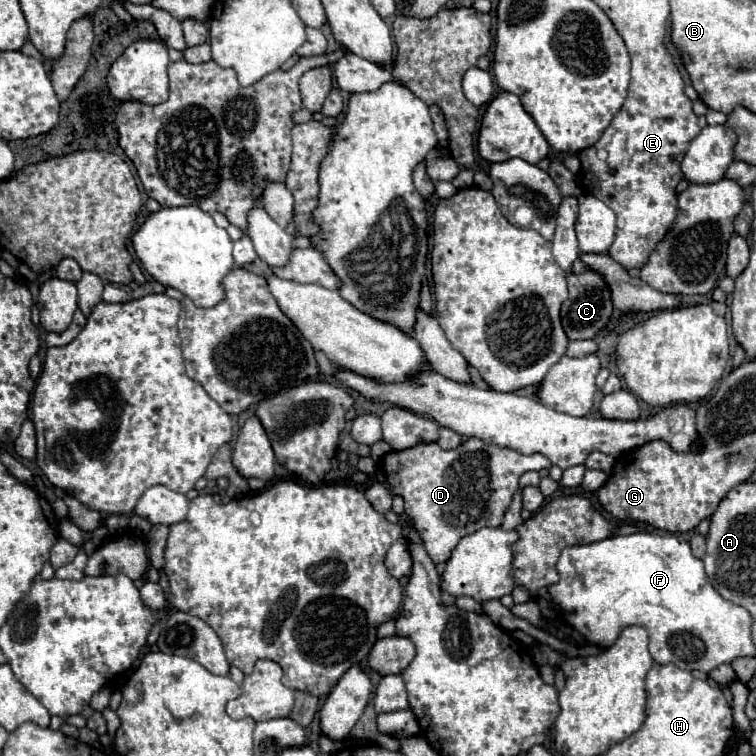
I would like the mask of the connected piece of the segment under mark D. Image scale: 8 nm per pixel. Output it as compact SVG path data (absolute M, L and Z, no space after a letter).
M469 438L453 450L421 442L407 450L387 452L379 460L379 468L387 476L389 492L403 498L405 514L411 518L409 528L421 536L423 548L433 562L447 562L451 550L463 536L483 526L501 526L521 474L549 466L543 454L523 456L509 448L485 444L479 438Z

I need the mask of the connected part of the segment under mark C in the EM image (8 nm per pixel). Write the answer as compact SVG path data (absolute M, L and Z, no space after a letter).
M585 270L583 274L571 274L567 278L567 284L569 284L569 296L561 306L561 320L567 338L569 340L595 338L613 316L613 304L609 298L609 290L605 290L605 282L601 282L601 278L593 274L593 270Z

